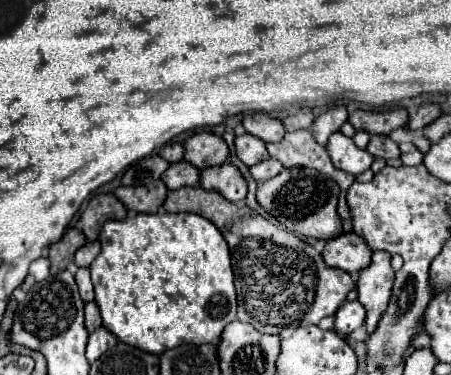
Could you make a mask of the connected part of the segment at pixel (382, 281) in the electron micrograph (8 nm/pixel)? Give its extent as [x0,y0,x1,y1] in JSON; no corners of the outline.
[356,251,394,335]

